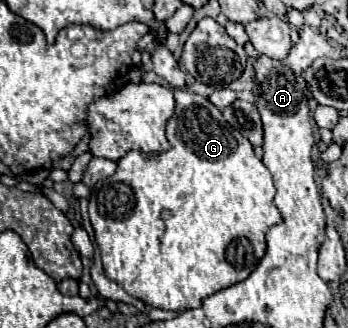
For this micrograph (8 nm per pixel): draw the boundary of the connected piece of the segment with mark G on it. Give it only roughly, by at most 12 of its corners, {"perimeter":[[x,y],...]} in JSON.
{"perimeter":[[175,90],[167,152],[117,162],[89,218],[105,276],[161,310],[249,278],[269,170]]}

